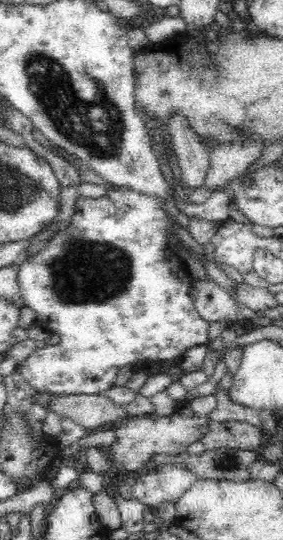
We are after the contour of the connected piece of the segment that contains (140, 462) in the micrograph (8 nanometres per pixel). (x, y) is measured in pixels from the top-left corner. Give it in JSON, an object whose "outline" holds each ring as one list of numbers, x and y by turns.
{"outline":[[213,393,196,397,186,401,190,405,196,417,185,417,181,413,173,412,169,416,157,414,129,417,117,425,115,441,108,446,110,458,114,460,115,468,119,470,137,470,144,468,145,464,154,454,179,454,187,450,192,442,200,441,203,433,206,433,209,414,217,408,217,398]]}

